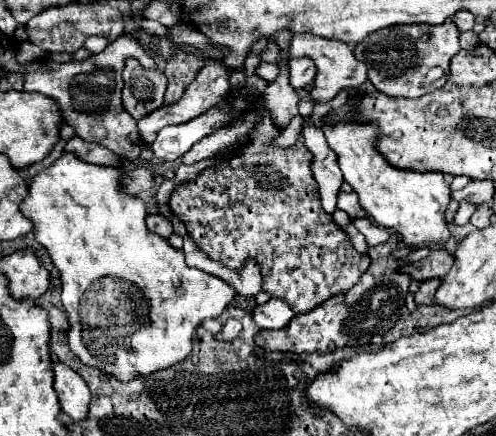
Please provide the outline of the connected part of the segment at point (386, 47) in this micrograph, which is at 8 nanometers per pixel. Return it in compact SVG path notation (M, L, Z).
M447 19L441 25L399 25L375 31L353 53L367 65L367 77L377 91L389 97L421 97L445 85L449 61L459 49L459 29L453 19Z

